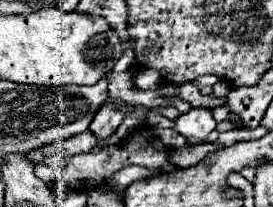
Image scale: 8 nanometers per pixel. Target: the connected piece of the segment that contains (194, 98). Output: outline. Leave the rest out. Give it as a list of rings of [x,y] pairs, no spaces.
[[[184,82],[184,84],[178,84],[178,86],[174,86],[174,88],[176,88],[174,96],[178,96],[178,98],[190,102],[194,108],[198,108],[198,106],[216,108],[216,106],[220,106],[220,104],[224,102],[224,98],[210,98],[210,96],[200,94],[200,90],[198,90],[198,86],[196,86],[194,82]]]

